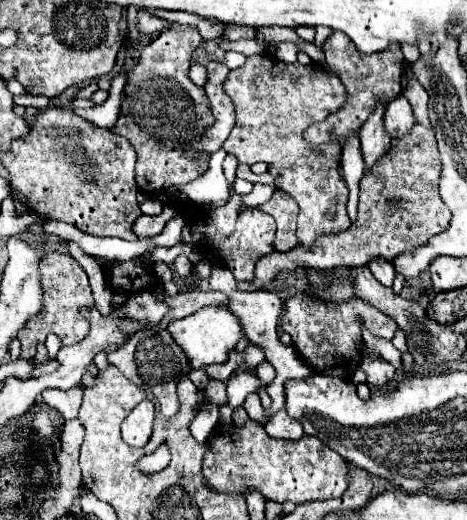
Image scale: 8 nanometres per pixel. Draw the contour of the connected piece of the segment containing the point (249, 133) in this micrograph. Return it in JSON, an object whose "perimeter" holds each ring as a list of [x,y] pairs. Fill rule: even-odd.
{"perimeter":[[[265,52],[249,56],[245,66],[231,70],[223,82],[223,90],[233,100],[237,112],[237,124],[225,140],[223,150],[233,154],[239,162],[265,162],[269,166],[269,174],[275,178],[277,188],[293,196],[299,204],[299,242],[311,246],[321,234],[347,230],[351,224],[345,210],[349,190],[339,174],[342,147],[333,146],[331,142],[329,146],[321,146],[319,154],[311,154],[303,140],[303,130],[307,126],[325,120],[345,102],[345,88],[339,78],[321,66],[287,64]],[[329,210],[337,214],[333,222],[323,218]]]}

